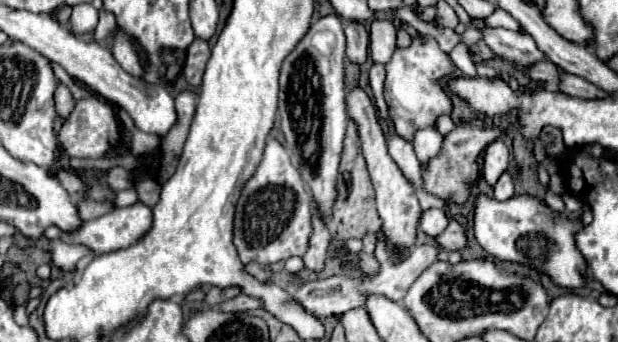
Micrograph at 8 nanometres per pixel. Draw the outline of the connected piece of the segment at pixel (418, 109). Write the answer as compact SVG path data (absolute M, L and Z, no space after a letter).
M431 36L423 38L423 44L419 42L419 38L413 38L413 44L409 48L395 48L393 58L385 64L385 100L395 120L395 132L405 140L411 140L417 128L433 126L439 114L451 114L453 110L451 98L447 96L443 86L443 82L453 74L453 62Z

